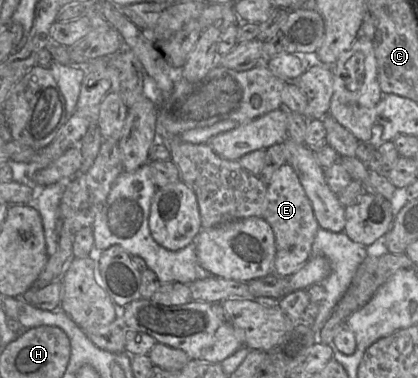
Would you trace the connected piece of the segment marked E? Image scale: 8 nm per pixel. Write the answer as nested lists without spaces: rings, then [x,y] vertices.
[[[289,164],[277,169],[267,185],[266,208],[262,218],[271,226],[275,236],[276,255],[271,275],[289,277],[311,258],[312,244],[319,229],[312,205]]]

